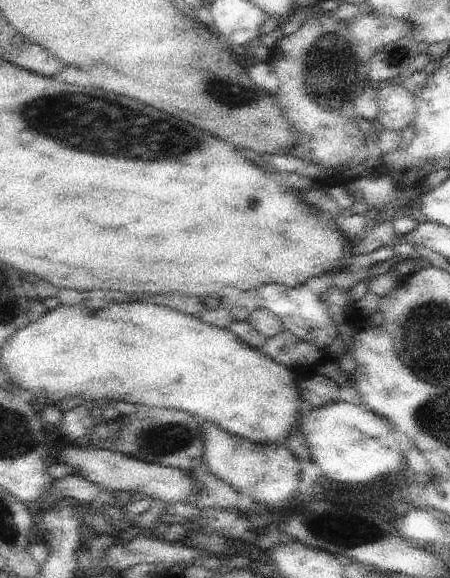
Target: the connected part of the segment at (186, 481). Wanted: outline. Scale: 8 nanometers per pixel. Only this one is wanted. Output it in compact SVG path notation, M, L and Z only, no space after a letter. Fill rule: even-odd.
M79 442L63 444L59 448L59 460L75 466L77 474L87 478L93 484L99 484L101 488L107 488L111 492L141 492L147 498L163 500L163 502L185 502L185 504L197 504L199 502L199 484L193 478L193 474L183 472L181 468L161 466L161 464L147 464L137 458L117 454L113 450L95 450L95 448L81 448ZM75 444L75 446L73 446Z

